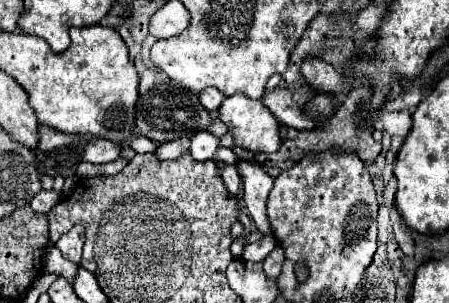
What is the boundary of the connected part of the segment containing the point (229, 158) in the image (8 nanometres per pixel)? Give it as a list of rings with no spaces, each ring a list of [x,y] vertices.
[[[220,148],[220,150],[216,152],[216,158],[212,158],[212,160],[222,160],[224,164],[238,168],[238,160],[236,160],[236,154],[234,154],[230,148]]]

